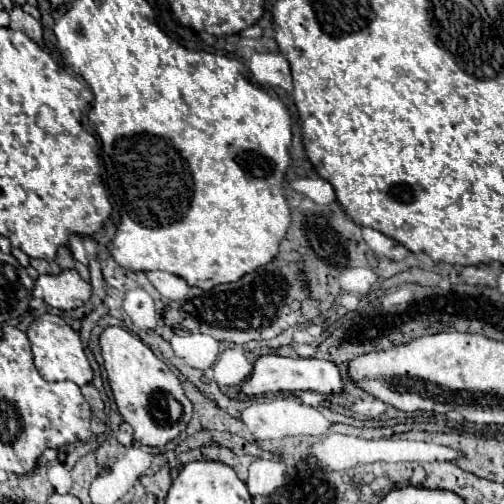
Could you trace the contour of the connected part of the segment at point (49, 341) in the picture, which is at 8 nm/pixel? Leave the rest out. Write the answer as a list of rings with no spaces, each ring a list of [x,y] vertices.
[[[44,314],[44,316],[36,318],[28,328],[28,338],[32,342],[34,366],[44,380],[48,380],[48,382],[70,380],[78,386],[90,384],[94,380],[94,370],[86,358],[84,344],[80,340],[78,332],[72,330],[64,318],[60,318],[56,314]]]

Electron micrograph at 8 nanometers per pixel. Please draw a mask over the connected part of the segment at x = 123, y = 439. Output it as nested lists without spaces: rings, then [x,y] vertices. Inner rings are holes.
[[[122,422],[120,424],[120,430],[118,430],[118,434],[116,434],[116,438],[118,438],[118,442],[122,444],[122,446],[130,446],[132,444],[132,426],[130,424],[126,424],[126,422]]]

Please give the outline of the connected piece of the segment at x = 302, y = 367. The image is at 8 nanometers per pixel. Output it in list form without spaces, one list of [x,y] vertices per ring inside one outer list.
[[[266,354],[258,356],[254,362],[252,376],[242,384],[240,392],[246,396],[258,396],[258,394],[268,394],[268,392],[278,392],[278,390],[312,390],[312,392],[322,392],[322,394],[334,394],[342,390],[342,376],[336,368],[336,364],[328,360],[318,360],[318,358],[282,358],[276,354]]]

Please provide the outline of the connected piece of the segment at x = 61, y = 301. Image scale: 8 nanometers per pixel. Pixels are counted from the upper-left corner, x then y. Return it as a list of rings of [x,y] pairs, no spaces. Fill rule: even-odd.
[[[64,270],[58,276],[40,276],[32,290],[34,298],[42,298],[46,304],[50,304],[52,308],[58,308],[58,310],[74,310],[74,308],[82,306],[90,298],[90,294],[92,294],[92,286],[88,282],[84,282],[76,270]]]

